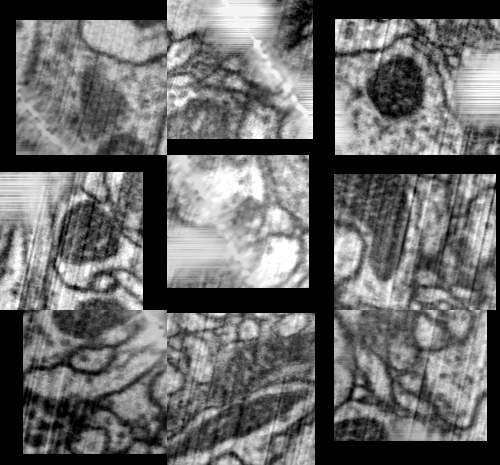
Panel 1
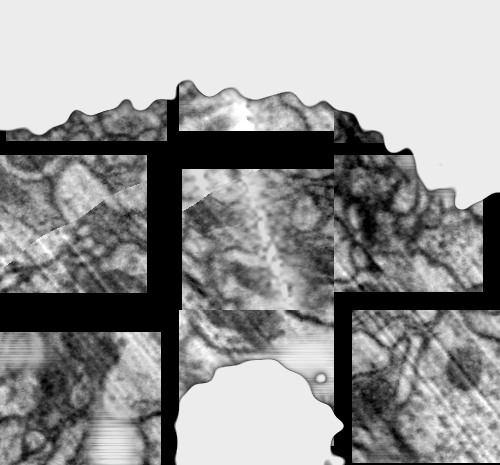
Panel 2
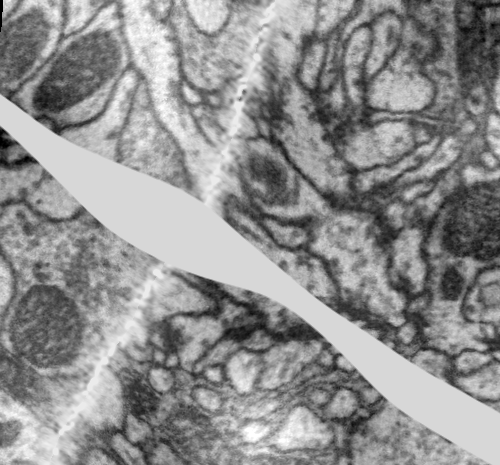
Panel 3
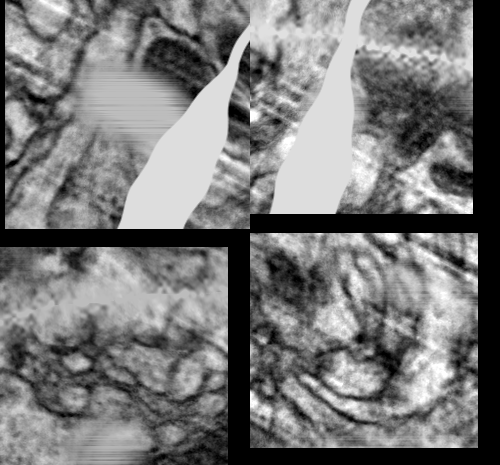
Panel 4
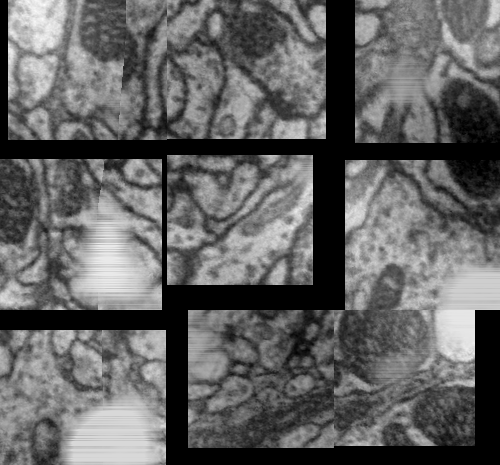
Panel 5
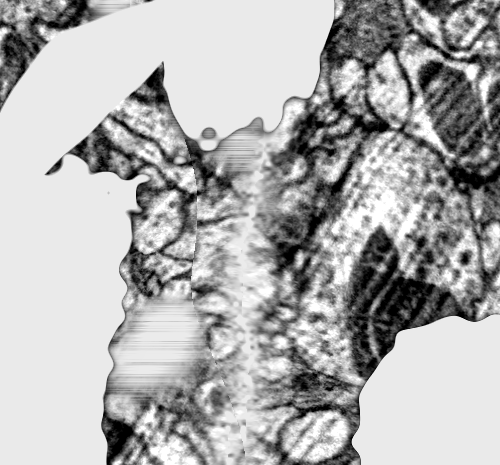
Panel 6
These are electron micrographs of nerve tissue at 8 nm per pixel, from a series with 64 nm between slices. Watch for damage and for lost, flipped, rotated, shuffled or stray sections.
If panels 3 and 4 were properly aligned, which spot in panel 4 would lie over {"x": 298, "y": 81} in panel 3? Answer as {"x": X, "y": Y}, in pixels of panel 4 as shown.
{"x": 428, "y": 312}

